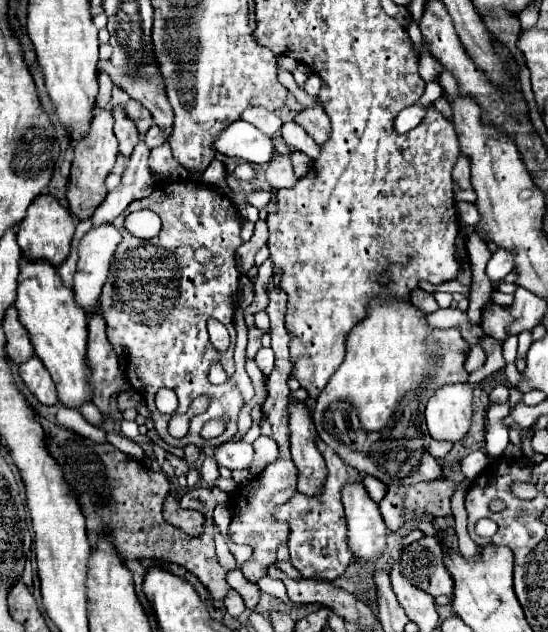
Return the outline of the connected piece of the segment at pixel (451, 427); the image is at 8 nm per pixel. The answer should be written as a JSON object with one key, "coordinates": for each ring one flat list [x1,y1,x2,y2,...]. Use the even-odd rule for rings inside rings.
{"coordinates":[[451,384,435,390,427,402,425,418,433,440,459,442,471,428,471,384]]}

